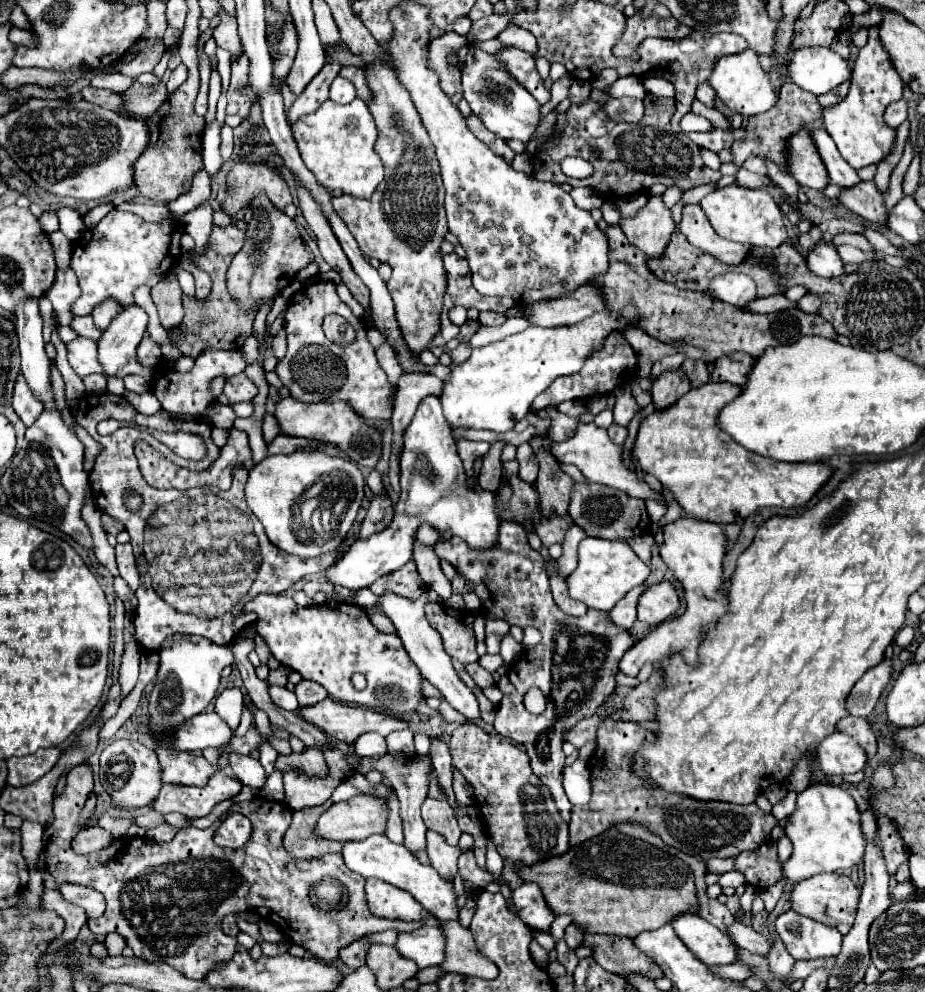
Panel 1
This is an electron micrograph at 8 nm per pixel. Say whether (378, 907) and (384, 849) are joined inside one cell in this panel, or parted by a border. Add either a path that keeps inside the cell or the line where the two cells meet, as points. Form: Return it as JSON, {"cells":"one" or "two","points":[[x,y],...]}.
{"cells":"two","points":[[366,879],[377,878],[392,884],[392,886],[396,886],[396,888],[409,892],[417,900],[417,903],[421,904],[424,912]]}

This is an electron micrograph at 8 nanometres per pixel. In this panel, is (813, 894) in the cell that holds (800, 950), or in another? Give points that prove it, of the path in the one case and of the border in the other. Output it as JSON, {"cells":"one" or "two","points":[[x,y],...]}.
{"cells":"two","points":[[791,909],[802,916],[807,916],[822,924],[833,926],[843,935]]}

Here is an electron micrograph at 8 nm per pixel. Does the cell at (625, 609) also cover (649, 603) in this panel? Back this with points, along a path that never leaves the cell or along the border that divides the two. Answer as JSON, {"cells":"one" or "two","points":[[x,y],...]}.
{"cells":"two","points":[[637,619],[637,605],[639,604],[640,596],[643,595],[643,593],[647,591],[649,587]]}

